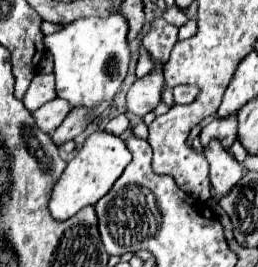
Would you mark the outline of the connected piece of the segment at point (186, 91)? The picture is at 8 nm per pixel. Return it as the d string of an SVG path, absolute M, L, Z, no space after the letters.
M175 86L173 94L175 94L177 104L191 104L197 98L199 88L197 86Z

